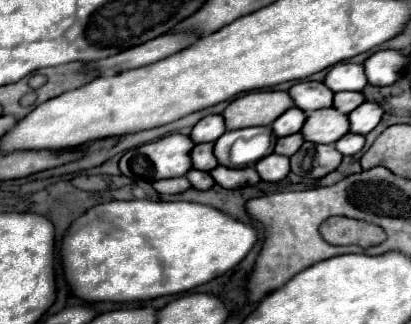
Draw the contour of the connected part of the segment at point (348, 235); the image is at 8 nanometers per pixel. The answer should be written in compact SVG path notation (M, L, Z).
M345 216L327 218L321 224L321 236L331 244L359 244L363 248L385 240L385 232L379 226Z

